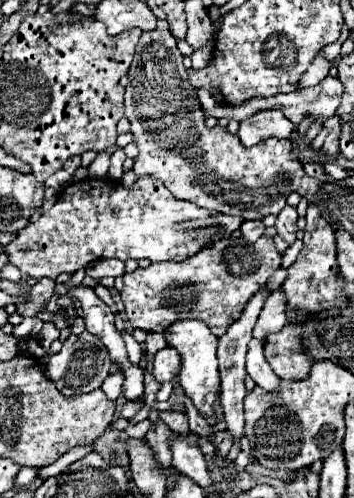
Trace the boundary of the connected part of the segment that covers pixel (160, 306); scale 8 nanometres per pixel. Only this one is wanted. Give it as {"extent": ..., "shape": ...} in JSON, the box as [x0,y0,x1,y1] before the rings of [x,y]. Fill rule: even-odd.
{"extent":[122,237,282,337],"shape":[[[260,237],[256,243],[244,243],[244,239],[216,241],[214,247],[204,249],[190,257],[190,261],[152,263],[146,269],[136,269],[124,275],[122,303],[126,307],[132,327],[144,331],[164,331],[176,321],[200,319],[216,337],[222,337],[226,329],[238,321],[246,301],[254,297],[268,277],[280,267],[282,255],[276,249],[272,237]],[[186,293],[186,297],[178,297]]]}

